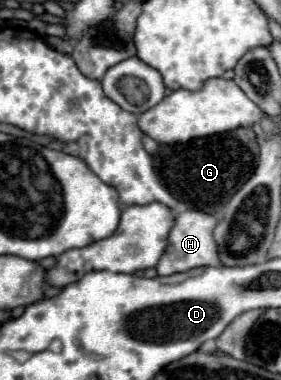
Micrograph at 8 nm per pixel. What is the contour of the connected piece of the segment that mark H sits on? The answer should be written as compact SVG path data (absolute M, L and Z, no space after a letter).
M186 210L176 214L174 226L168 234L168 246L156 266L158 276L170 276L176 272L186 272L190 268L198 268L198 266L218 266L218 250L216 250L216 242L212 238L212 230L218 224L218 220L210 214L198 212L198 210Z

